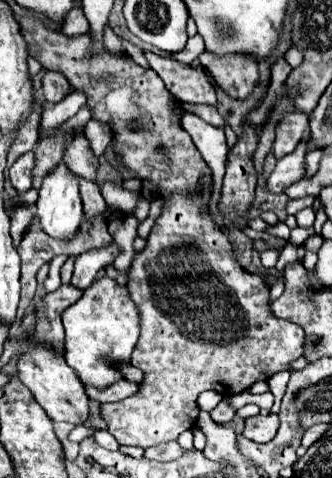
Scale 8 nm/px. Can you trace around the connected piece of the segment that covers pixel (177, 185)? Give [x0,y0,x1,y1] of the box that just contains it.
[16,16,306,448]

